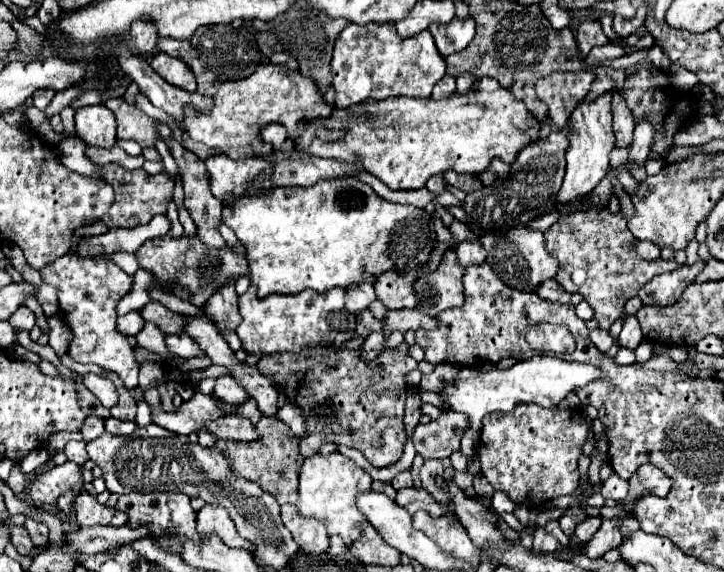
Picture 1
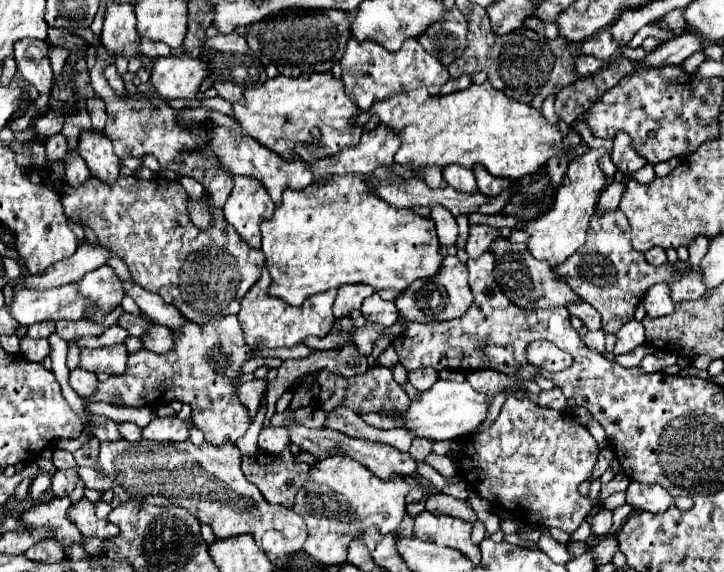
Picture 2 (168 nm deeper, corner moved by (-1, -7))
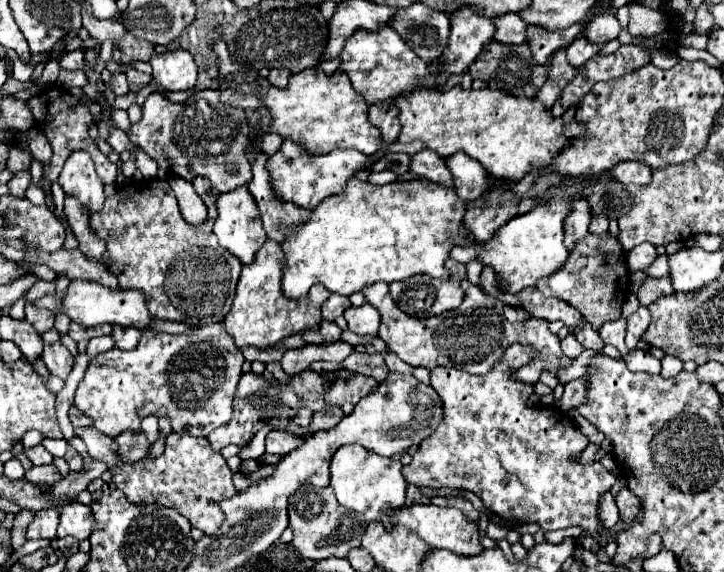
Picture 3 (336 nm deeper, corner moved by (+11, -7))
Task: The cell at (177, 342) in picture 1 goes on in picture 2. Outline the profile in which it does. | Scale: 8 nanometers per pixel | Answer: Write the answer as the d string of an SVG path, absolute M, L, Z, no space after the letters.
M154 324L146 336L142 336L144 340L144 346L156 354L162 354L162 352L170 352L174 348L174 334L172 330L164 328L164 326L158 326Z

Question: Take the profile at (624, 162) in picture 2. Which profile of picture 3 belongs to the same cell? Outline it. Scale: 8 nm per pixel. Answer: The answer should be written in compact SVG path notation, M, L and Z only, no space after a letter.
M622 162L616 164L610 174L622 182L622 184L638 184L638 186L648 186L652 182L652 170L648 168L648 164L640 164L640 162Z

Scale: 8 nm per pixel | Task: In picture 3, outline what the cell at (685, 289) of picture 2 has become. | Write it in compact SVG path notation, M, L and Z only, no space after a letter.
M646 278L644 284L640 286L640 290L636 292L642 306L648 306L654 300L658 300L660 296L668 296L668 294L674 294L670 278Z

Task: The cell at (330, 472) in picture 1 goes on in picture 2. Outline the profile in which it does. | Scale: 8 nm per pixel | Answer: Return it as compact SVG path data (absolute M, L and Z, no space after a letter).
M332 456L326 458L310 468L310 480L316 484L330 486L334 492L344 496L352 512L356 512L360 520L360 528L364 530L366 526L376 526L380 534L390 534L396 530L396 526L402 522L406 502L404 496L408 494L410 486L402 476L392 476L388 482L376 478L368 468L364 468L360 462L348 458L348 456Z

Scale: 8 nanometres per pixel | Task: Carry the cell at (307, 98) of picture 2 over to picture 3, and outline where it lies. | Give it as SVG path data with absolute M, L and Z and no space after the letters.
M310 68L292 74L288 88L272 86L264 98L264 104L266 108L260 108L262 128L304 144L308 152L324 154L334 148L354 148L366 156L372 156L382 146L380 130L376 126L372 128L368 120L366 100L356 94L344 72L328 76L320 68Z

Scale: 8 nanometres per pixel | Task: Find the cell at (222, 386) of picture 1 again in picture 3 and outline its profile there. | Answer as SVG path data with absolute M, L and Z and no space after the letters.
M304 370L292 376L290 382L278 382L278 380L268 382L264 376L246 372L238 382L232 420L226 424L226 428L218 428L216 432L212 432L208 436L208 442L216 452L220 452L228 444L236 444L236 446L248 444L264 424L268 424L274 430L288 430L292 418L298 414L300 408L310 408L312 412L326 410L328 404L324 400L324 392L328 392L330 386L332 380L324 376L324 372L314 372L314 370Z

